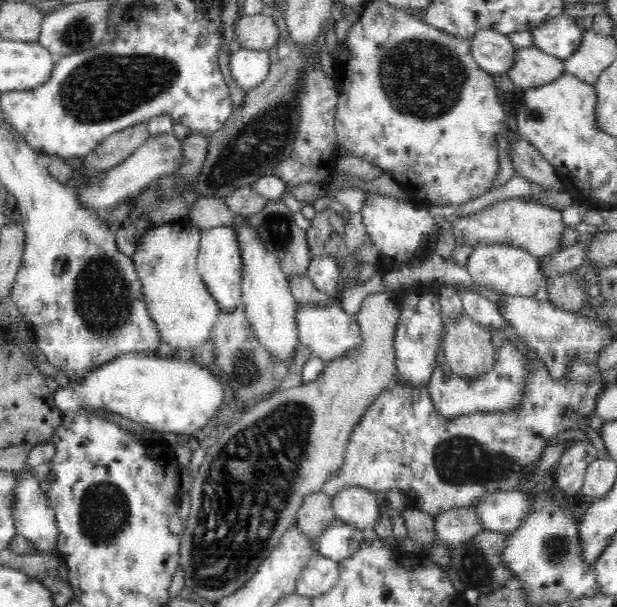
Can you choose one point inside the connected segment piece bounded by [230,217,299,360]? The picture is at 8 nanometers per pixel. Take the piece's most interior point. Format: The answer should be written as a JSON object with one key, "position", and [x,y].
{"position":[270,307]}

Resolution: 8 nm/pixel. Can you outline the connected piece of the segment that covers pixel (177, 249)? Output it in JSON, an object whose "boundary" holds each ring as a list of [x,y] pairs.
{"boundary":[[[176,224],[160,225],[152,228],[142,236],[140,246],[136,252],[130,255],[134,269],[138,273],[138,279],[142,283],[142,293],[144,293],[144,303],[146,309],[152,316],[158,327],[162,342],[166,342],[176,350],[192,350],[202,346],[211,338],[210,331],[216,324],[220,314],[220,307],[216,299],[212,297],[206,283],[202,280],[197,269],[197,256],[199,253],[199,242],[201,239],[201,230],[198,227],[190,229],[178,228]]]}

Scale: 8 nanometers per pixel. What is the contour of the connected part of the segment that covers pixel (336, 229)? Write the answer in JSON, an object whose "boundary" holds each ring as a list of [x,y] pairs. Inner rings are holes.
{"boundary":[[[324,207],[311,220],[311,225],[305,230],[310,258],[324,253],[325,242],[334,233],[344,233],[344,217],[338,215],[334,209]]]}

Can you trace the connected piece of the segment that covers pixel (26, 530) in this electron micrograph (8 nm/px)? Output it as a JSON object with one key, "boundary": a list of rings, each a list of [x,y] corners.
{"boundary":[[[31,473],[18,477],[16,500],[12,506],[17,534],[30,541],[36,551],[57,551],[59,529],[49,496],[40,487],[40,481]]]}

